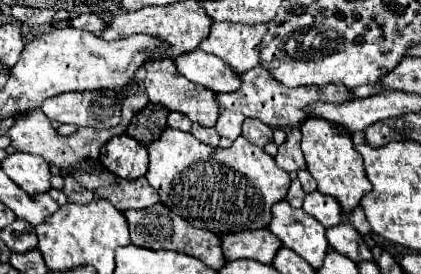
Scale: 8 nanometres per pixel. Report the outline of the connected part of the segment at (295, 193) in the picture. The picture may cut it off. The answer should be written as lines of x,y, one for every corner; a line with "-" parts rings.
297,179
291,181
291,187
289,187
289,191
287,191
285,201
289,201
291,207
301,207
301,205
303,205
303,197
305,197
305,193
303,193
303,189
301,189
301,183
299,183

